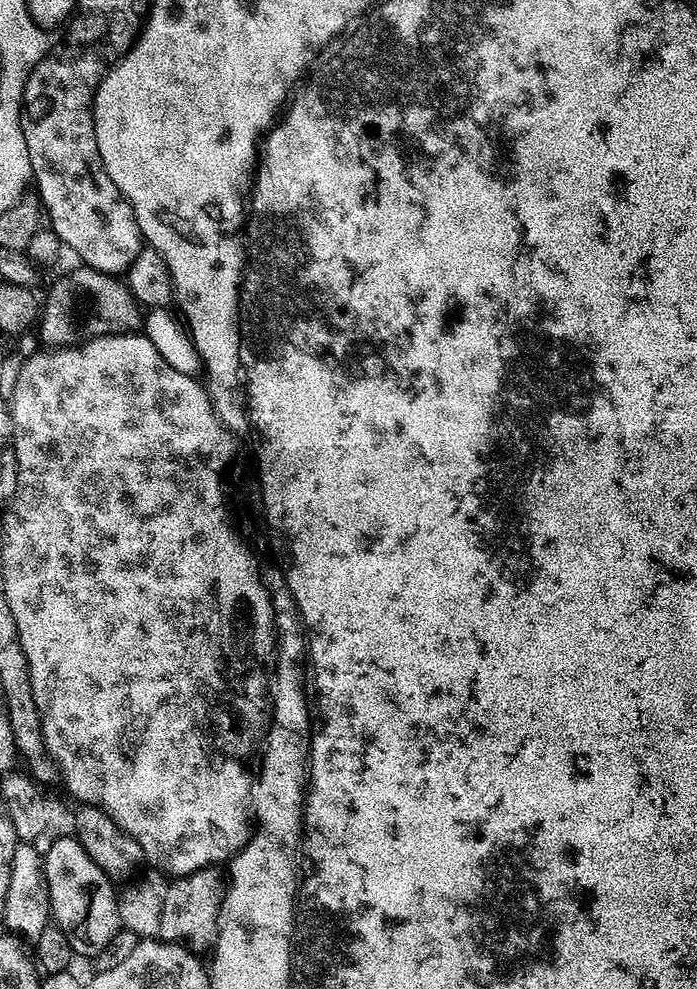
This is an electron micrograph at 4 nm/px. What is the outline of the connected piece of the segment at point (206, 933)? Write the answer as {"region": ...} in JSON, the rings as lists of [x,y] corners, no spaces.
{"region":[[[216,866],[199,868],[197,872],[175,877],[169,883],[162,905],[159,939],[183,944],[197,954],[204,954],[207,948],[209,951],[215,945],[220,929],[220,907],[226,891],[226,876],[220,871]]]}

